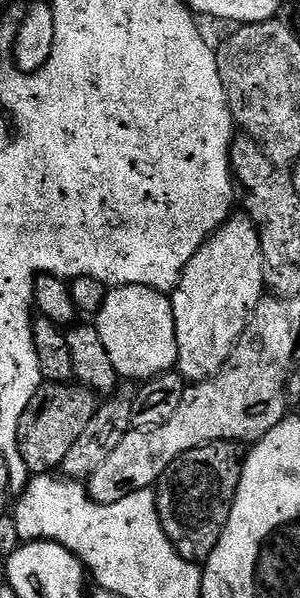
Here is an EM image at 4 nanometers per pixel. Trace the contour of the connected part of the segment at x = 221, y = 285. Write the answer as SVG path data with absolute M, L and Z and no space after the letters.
M234 214L187 261L171 292L179 374L190 384L219 374L266 291L256 227L246 214Z

